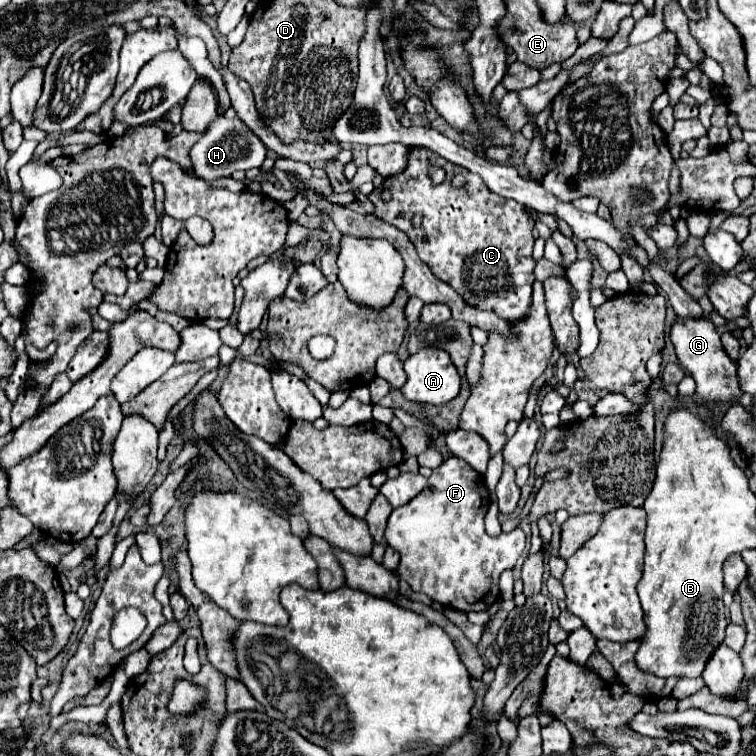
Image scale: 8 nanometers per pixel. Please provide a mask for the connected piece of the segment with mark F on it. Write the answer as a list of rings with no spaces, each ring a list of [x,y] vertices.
[[[447,458],[427,480],[427,486],[405,506],[399,506],[391,512],[385,528],[387,546],[401,554],[401,562],[397,568],[399,578],[403,578],[413,592],[423,592],[435,602],[455,608],[459,612],[471,610],[487,610],[499,598],[499,576],[503,570],[513,568],[517,558],[525,548],[523,530],[513,530],[509,534],[501,534],[491,538],[483,528],[483,518],[487,512],[487,488],[483,478],[461,458]]]

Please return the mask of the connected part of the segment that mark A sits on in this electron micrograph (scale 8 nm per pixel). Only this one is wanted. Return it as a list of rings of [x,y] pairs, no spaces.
[[[421,348],[405,360],[407,382],[403,396],[413,402],[447,404],[459,394],[459,374],[449,354],[441,348]]]

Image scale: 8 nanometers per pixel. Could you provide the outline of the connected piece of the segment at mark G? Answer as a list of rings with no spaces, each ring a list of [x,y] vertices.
[[[677,318],[671,328],[671,342],[675,346],[679,364],[689,370],[693,380],[697,382],[697,398],[709,402],[709,404],[735,404],[741,396],[743,390],[739,386],[739,376],[737,376],[737,364],[725,354],[723,344],[719,340],[719,334],[707,318]]]

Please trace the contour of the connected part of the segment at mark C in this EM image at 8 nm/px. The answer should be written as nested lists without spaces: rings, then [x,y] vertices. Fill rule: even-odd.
[[[411,148],[407,168],[389,178],[389,184],[375,188],[369,198],[375,204],[375,216],[403,230],[431,272],[449,284],[467,304],[495,312],[507,322],[527,318],[531,310],[531,284],[535,282],[535,262],[531,258],[535,242],[531,230],[535,222],[519,202],[493,194],[479,176],[427,148]],[[431,166],[441,166],[447,172],[439,186],[429,176]],[[455,174],[467,178],[461,188],[451,186]],[[383,192],[389,192],[391,200],[383,200]],[[415,212],[423,214],[421,228],[411,228],[411,216]]]

